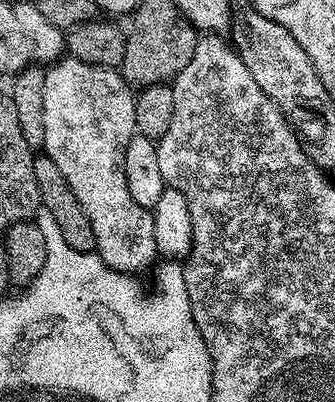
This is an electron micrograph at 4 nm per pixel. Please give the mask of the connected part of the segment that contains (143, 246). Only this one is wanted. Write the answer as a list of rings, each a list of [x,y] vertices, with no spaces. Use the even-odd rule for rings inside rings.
[[[65,55],[47,66],[44,75],[44,98],[46,139],[43,152],[50,159],[54,159],[54,163],[58,163],[62,175],[66,175],[66,183],[70,183],[70,191],[74,191],[78,203],[82,203],[82,211],[86,211],[86,219],[90,219],[90,227],[94,227],[95,252],[100,254],[100,258],[111,269],[120,273],[140,275],[143,269],[151,270],[152,260],[157,260],[158,257],[152,210],[142,207],[134,199],[134,195],[130,195],[124,170],[126,147],[136,133],[136,99],[133,86],[129,85],[117,70],[94,67],[90,63],[82,63],[82,59]]]

